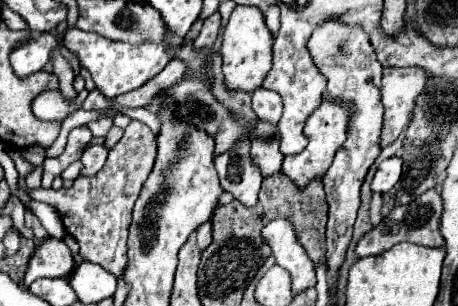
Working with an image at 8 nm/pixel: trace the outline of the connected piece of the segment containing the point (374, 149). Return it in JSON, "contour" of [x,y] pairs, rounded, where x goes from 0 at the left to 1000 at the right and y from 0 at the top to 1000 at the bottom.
{"contour":[[[742,65],[703,72],[672,131],[672,163],[681,176],[686,216],[703,248],[712,248],[712,327],[760,333],[769,340],[769,373],[760,392],[760,451],[747,484],[734,497],[725,542],[716,549],[707,595],[707,627],[716,647],[716,752],[712,752],[712,843],[716,882],[738,895],[742,850],[751,850],[751,824],[760,810],[760,784],[769,778],[769,739],[777,719],[777,693],[786,673],[786,608],[803,549],[825,516],[830,477],[830,425],[834,425],[834,373],[838,346],[830,333],[830,261],[834,261],[834,209],[821,190],[821,170],[808,144],[808,118],[786,85],[755,85]]]}

